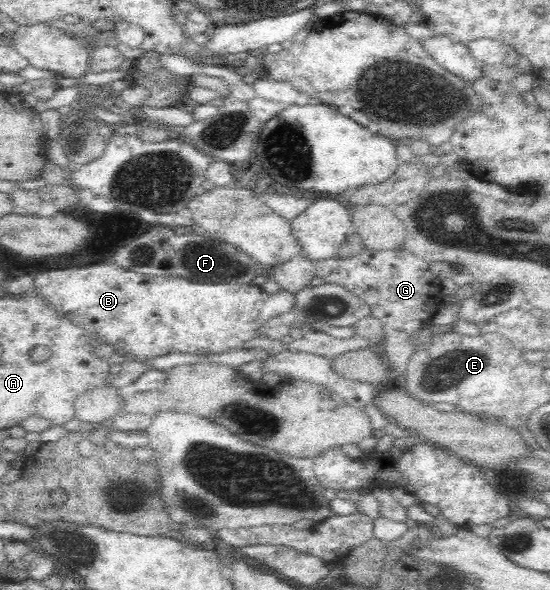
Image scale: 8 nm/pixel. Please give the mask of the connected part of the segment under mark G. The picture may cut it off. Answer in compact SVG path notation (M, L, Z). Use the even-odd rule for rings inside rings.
M362 247L355 255L349 258L334 257L314 263L314 276L320 277L324 283L342 285L352 291L366 302L370 308L370 315L378 319L383 326L383 337L385 337L385 364L390 372L390 379L395 379L396 386L402 386L405 373L412 357L412 351L408 348L406 337L417 328L424 328L431 321L432 315L436 313L443 298L440 287L440 278L428 271L428 263L416 259L414 254L404 250L375 250Z

